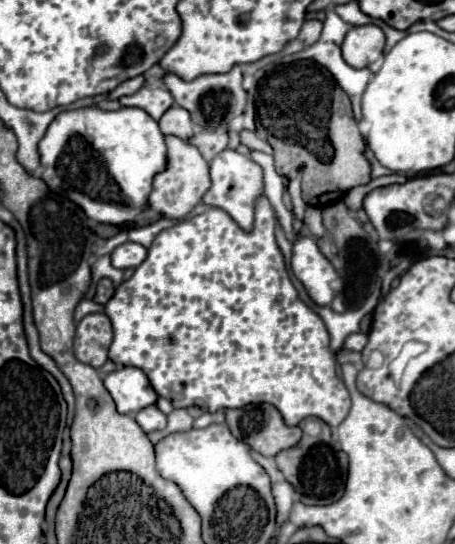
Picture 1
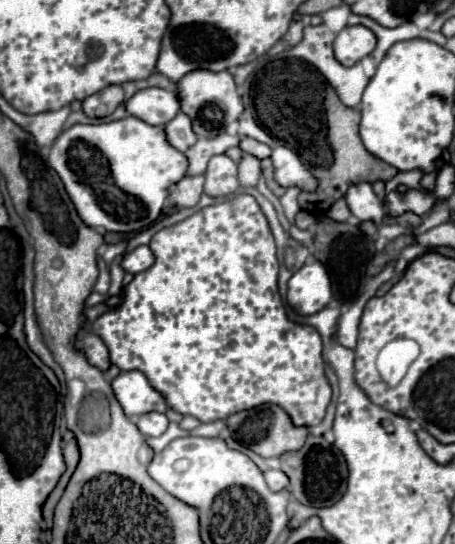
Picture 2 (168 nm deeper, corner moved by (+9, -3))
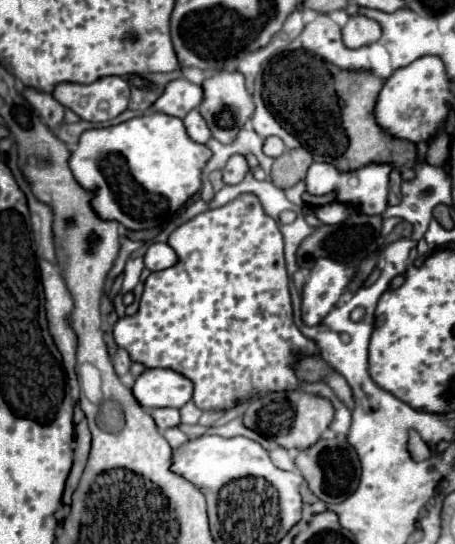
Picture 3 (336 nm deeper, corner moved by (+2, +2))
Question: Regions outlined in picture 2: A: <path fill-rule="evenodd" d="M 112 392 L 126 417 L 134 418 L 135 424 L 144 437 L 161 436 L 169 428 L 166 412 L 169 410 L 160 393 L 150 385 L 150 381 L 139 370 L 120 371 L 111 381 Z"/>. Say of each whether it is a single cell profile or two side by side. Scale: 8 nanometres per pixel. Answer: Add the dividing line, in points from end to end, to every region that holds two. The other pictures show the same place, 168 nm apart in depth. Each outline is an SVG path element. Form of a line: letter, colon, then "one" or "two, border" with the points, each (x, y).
A: two, border (165, 413), (153, 410), (141, 413), (134, 418)

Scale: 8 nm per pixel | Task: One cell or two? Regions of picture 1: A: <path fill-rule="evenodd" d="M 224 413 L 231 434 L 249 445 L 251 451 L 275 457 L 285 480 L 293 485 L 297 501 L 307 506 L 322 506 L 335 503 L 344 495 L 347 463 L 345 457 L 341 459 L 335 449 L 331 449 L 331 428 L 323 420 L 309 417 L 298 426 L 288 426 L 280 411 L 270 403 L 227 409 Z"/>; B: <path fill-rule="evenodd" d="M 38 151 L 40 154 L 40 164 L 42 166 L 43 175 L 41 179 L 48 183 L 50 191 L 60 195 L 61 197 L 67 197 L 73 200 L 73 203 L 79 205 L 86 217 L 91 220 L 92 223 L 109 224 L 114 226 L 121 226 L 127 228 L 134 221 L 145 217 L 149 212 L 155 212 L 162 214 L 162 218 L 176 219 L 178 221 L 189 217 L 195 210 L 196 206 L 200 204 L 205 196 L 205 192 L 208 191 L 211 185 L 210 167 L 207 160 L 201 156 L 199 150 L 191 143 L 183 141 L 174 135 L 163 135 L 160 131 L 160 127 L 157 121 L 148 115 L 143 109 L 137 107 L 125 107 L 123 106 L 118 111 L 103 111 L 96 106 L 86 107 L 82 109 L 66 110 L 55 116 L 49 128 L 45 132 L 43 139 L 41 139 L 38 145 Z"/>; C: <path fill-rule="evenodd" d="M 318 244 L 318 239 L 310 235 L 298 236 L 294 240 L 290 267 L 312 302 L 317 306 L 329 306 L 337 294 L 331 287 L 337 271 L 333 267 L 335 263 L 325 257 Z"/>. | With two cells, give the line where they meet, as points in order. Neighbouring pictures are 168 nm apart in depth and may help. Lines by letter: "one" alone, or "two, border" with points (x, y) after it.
A: two, border (299, 426), (301, 430), (299, 442), (289, 448), (284, 448), (275, 457)
B: two, border (166, 136), (166, 166), (153, 179), (148, 194), (151, 211)
C: one

